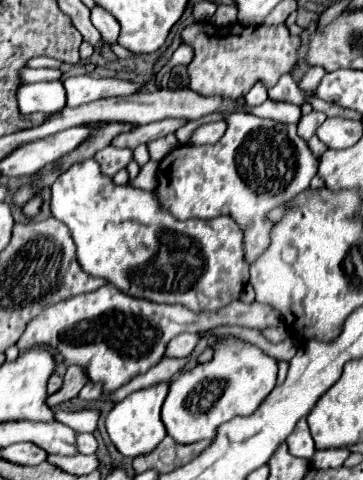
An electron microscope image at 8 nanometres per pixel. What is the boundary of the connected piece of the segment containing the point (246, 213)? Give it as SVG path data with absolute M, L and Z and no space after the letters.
M236 112L228 116L228 130L216 144L178 146L160 162L156 194L162 206L170 210L178 220L216 218L224 214L232 216L244 230L246 260L254 262L270 244L272 224L266 220L266 214L272 208L292 200L296 194L306 190L310 186L310 180L316 176L316 172L318 172L318 158L314 158L308 144L296 134L296 124L282 124L246 112Z

